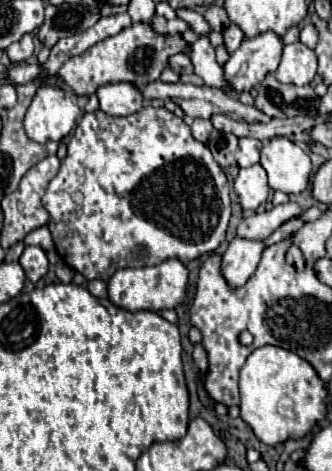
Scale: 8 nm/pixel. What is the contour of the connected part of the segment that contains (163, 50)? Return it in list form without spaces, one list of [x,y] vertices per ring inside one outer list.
[[[134,23],[128,29],[122,29],[118,35],[104,39],[102,43],[96,43],[82,55],[70,57],[58,71],[58,75],[64,79],[64,83],[76,93],[76,95],[92,95],[98,87],[106,83],[150,83],[160,79],[160,73],[164,67],[168,67],[168,59],[176,53],[190,55],[190,43],[180,35],[162,35],[152,29],[150,23]]]

